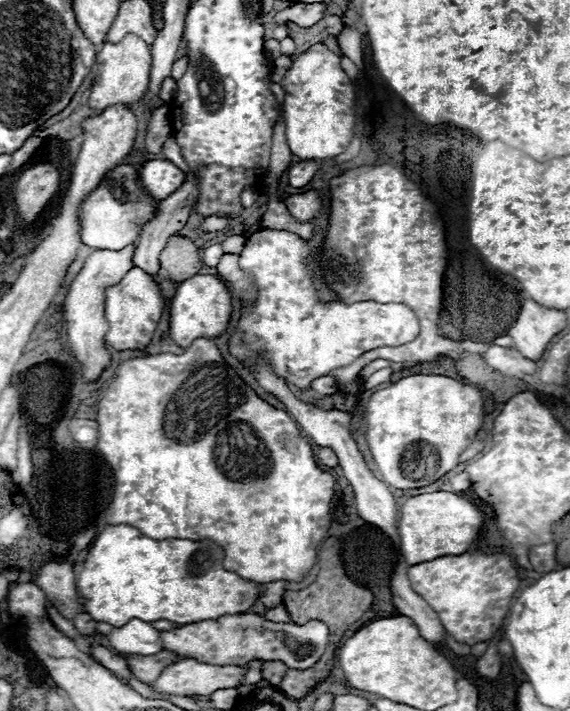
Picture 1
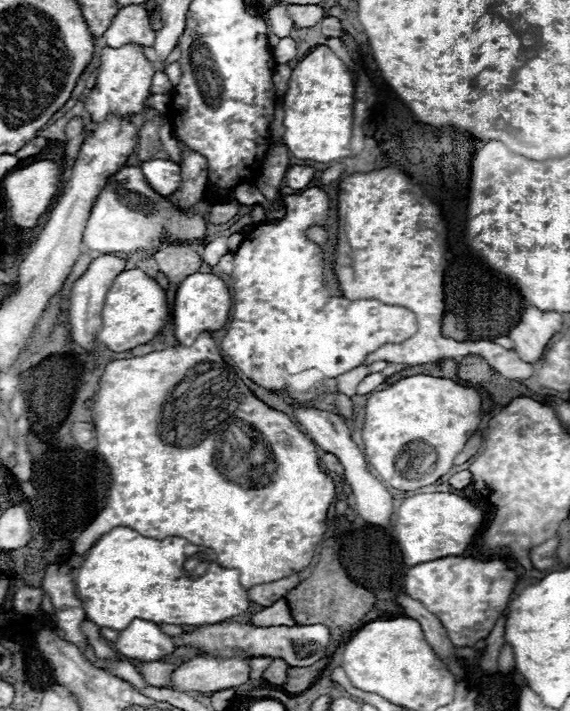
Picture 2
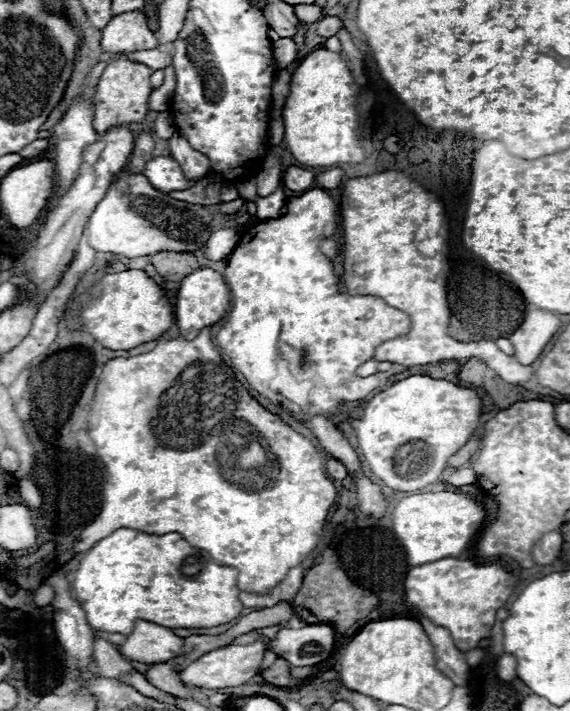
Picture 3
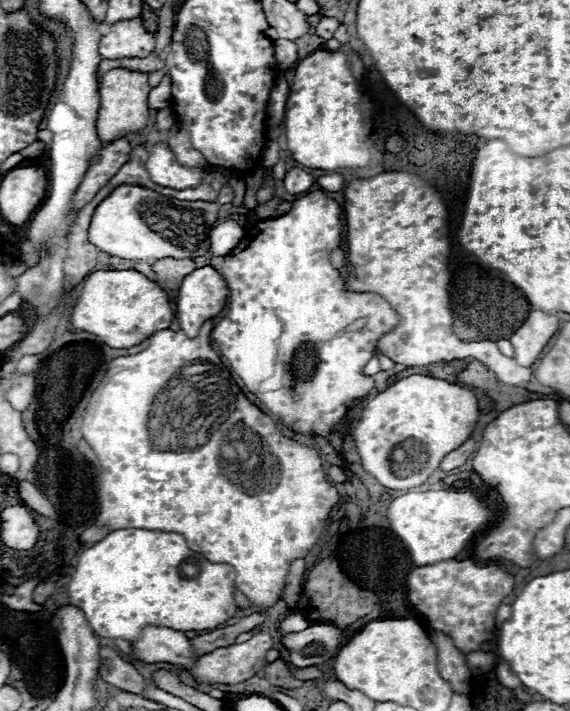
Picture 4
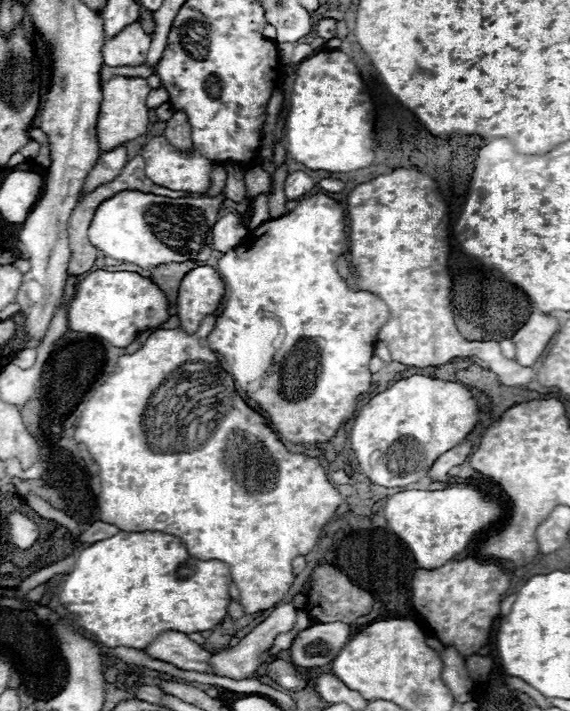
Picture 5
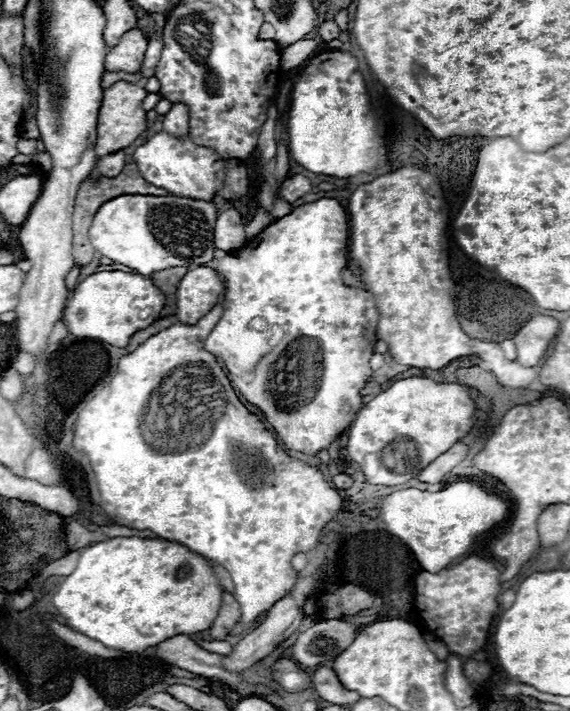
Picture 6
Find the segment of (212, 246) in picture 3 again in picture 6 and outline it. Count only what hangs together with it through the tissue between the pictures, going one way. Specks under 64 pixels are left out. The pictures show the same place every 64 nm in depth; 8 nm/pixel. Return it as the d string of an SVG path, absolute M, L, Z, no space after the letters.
M232 206L218 216L214 228L214 246L224 252L234 252L242 246L242 240L244 240L244 220L240 210Z

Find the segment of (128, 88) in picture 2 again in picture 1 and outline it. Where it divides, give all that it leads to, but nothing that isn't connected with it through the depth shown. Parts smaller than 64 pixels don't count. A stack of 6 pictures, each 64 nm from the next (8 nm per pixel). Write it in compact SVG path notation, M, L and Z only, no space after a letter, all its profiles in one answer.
M130 34L118 44L104 44L96 54L96 78L88 98L88 106L92 112L102 112L114 104L126 104L126 108L134 106L148 92L150 82L150 46L142 42L138 36Z

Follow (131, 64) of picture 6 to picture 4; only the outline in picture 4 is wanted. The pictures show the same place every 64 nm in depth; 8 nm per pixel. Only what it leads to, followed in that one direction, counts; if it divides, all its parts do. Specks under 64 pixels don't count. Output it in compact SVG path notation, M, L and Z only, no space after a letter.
M140 18L110 26L100 42L100 54L108 60L146 58L152 50L154 36L144 30Z

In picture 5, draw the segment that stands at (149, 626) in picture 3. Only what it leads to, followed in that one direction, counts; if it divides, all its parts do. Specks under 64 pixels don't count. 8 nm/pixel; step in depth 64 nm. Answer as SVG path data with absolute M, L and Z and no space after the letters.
M166 632L166 634L158 636L150 646L146 646L146 652L152 658L170 662L182 670L212 674L212 668L208 664L212 654L208 650L200 648L196 642L192 642L182 632Z

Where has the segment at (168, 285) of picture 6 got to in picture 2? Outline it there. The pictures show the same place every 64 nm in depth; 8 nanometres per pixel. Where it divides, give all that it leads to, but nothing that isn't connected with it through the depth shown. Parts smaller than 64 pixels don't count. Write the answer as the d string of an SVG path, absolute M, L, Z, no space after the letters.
M168 244L160 252L154 254L154 262L158 264L160 272L170 280L172 286L178 286L186 276L200 270L202 260L190 246L176 246Z

